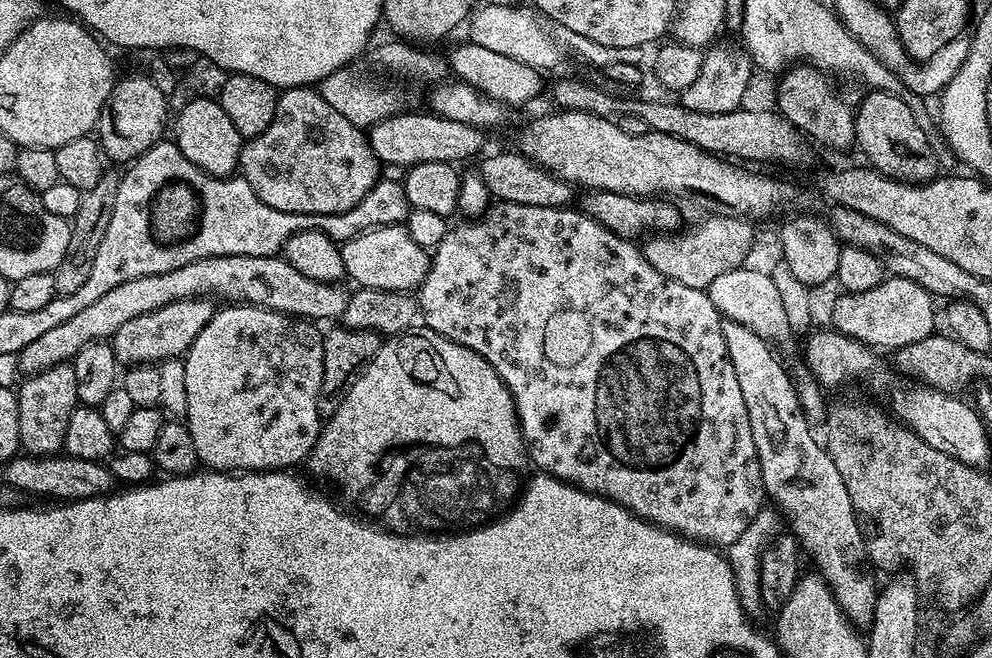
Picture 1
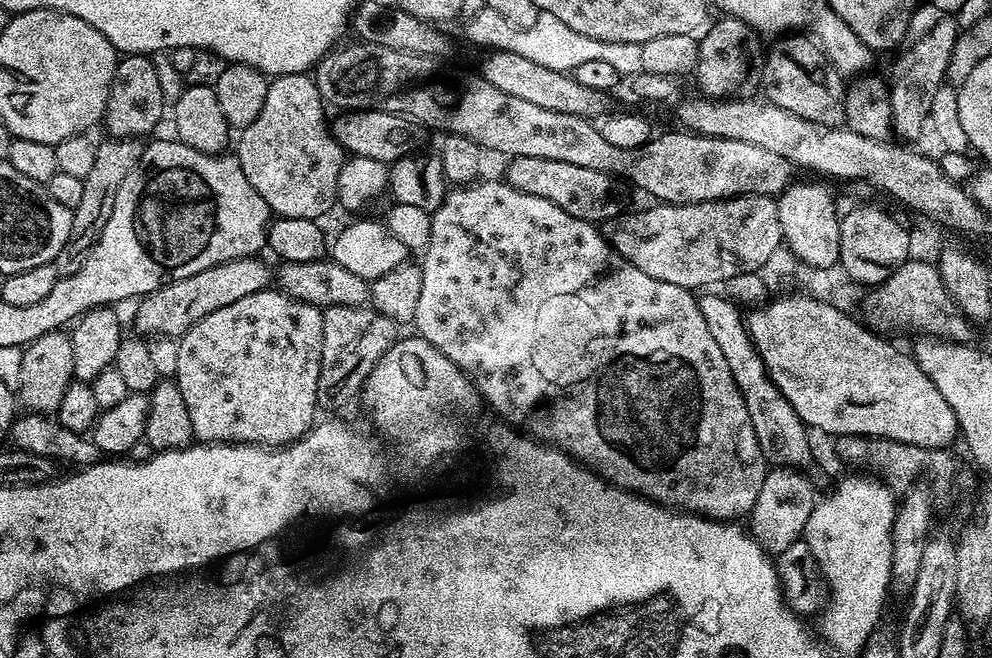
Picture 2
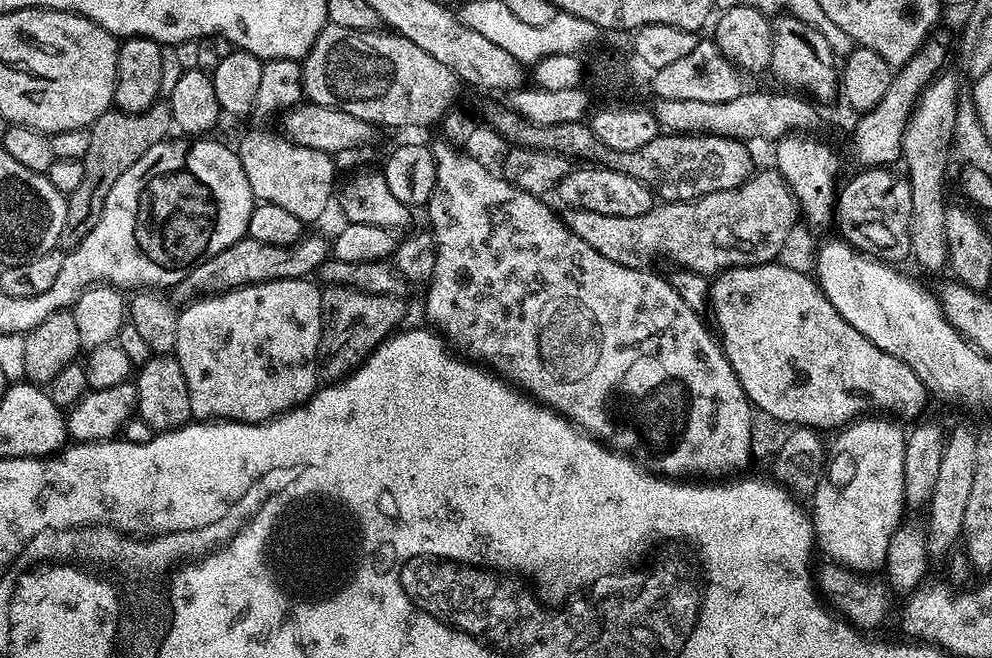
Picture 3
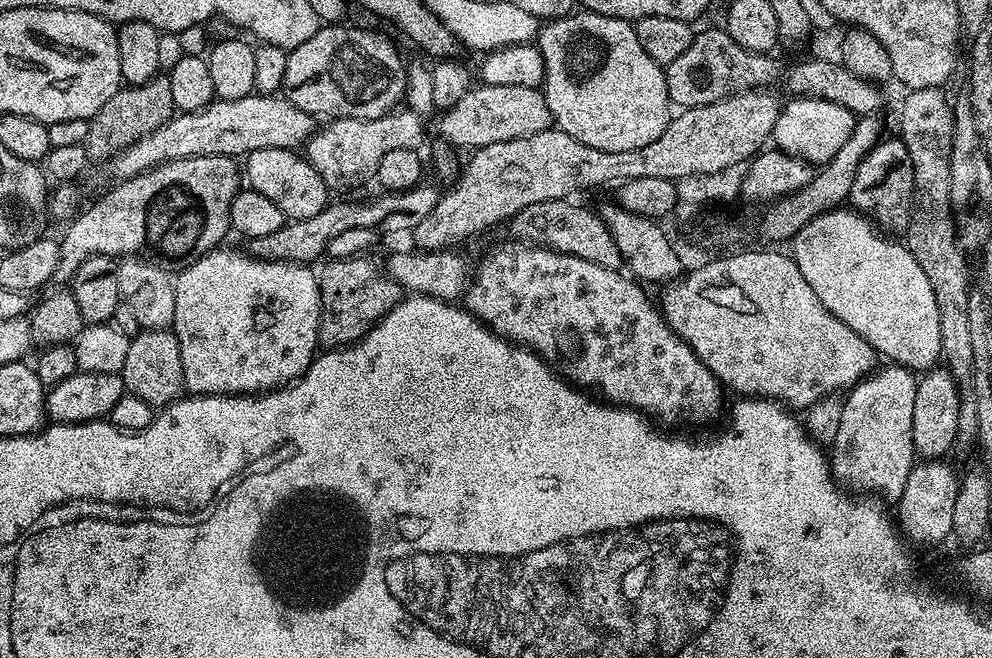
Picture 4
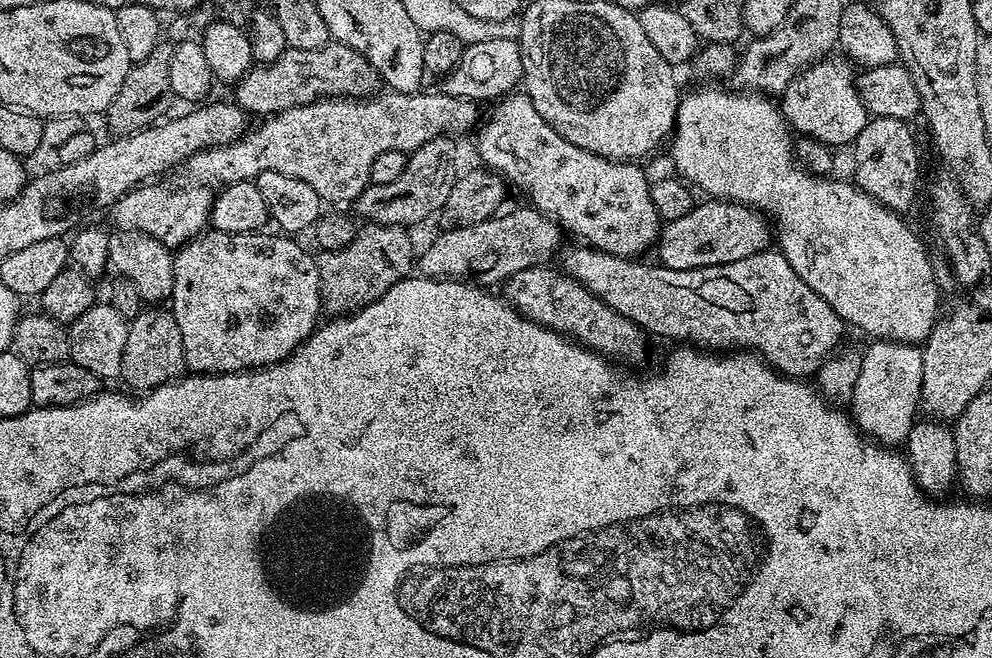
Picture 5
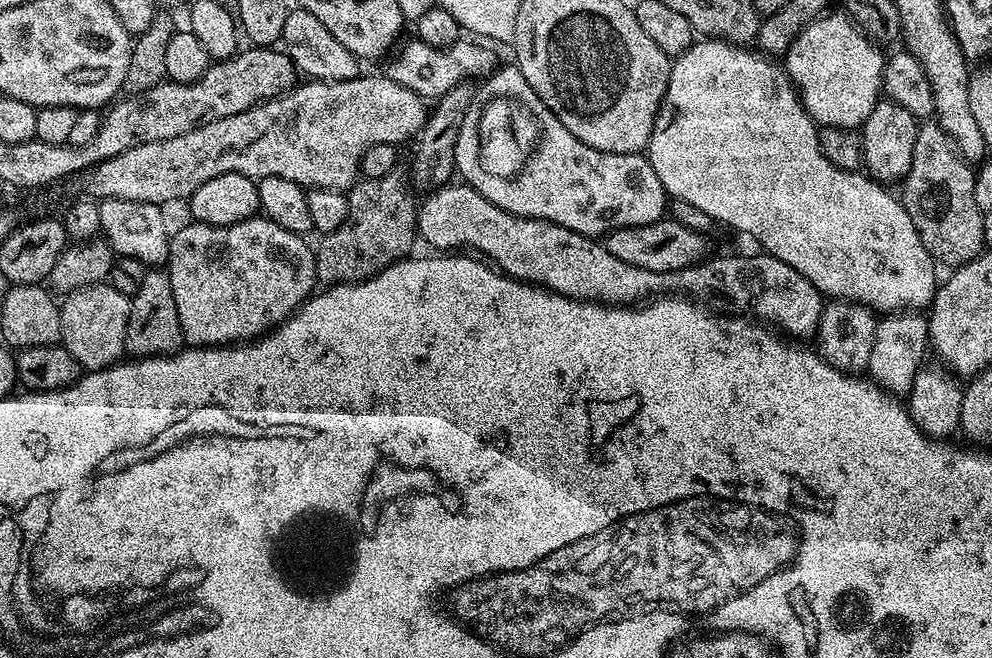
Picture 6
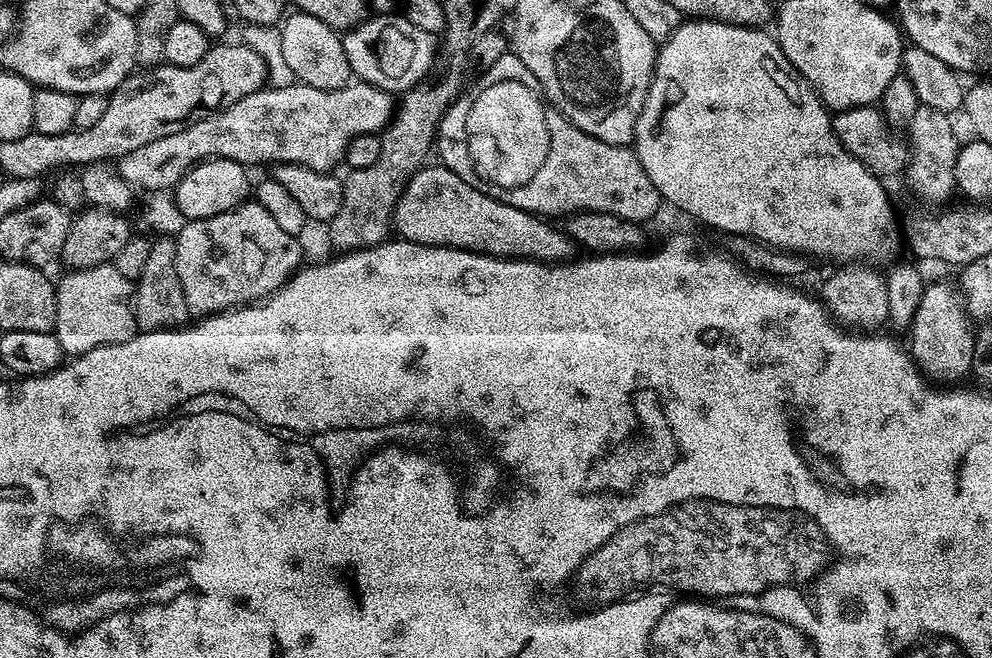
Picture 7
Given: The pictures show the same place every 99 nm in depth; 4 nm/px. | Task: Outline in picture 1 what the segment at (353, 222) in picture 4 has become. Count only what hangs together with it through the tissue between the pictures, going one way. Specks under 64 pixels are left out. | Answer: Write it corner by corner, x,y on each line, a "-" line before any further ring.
194,296
191,300
179,300
170,302
158,310
150,310
146,314
138,314
138,318
130,318
118,326
116,333
110,337
110,343
116,363
120,366
133,365
159,365
161,361
172,357
183,357
184,353
198,338
202,326
210,322
214,311
214,304
211,299

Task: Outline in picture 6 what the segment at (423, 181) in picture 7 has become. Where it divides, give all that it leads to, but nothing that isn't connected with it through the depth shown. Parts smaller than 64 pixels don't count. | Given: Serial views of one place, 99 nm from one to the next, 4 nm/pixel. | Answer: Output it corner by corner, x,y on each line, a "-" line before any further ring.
449,182
443,188
429,191
425,196
428,197
422,202
419,201
416,210
416,230
421,241
425,240
432,250
471,250
487,258
499,271
513,276
515,280
539,285
551,292
569,296
572,300
613,306
636,306
647,301
653,294
687,294
697,301
707,302
736,314
751,313
757,321
792,338
817,335
820,315
826,303
825,297
806,277
798,274
794,266
773,256
720,256
717,260
709,259
695,266
680,268
676,272
651,272
642,270
642,266
630,266
630,262
621,262
614,258
614,254
607,252
599,239
583,236
574,230
566,230
566,226
558,226
549,220
532,220
529,216
510,214
482,194
478,194
469,184

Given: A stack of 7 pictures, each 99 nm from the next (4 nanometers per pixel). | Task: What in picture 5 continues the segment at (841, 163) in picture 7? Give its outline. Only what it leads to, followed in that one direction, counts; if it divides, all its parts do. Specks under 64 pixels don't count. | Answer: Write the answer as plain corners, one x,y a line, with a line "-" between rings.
700,88
697,92
685,91
681,95
680,105
676,111
676,126
670,136
672,160
676,163
677,168
675,171
689,185
695,186
697,189
700,187
705,192
703,194
705,197
717,200
734,200
741,204
747,204
765,217
772,219
774,236
778,241
779,251
783,252
786,262
790,262
790,266
798,274
798,278
802,278
802,282
806,282
806,286
810,286
810,290
818,293
840,315
840,319
844,321
845,325
852,327
853,324
854,327
869,332
872,338
882,340
900,340
904,344
914,345
919,345
927,340
938,319
938,311
936,312
938,287
933,272
933,261
928,260
928,252
924,249
923,242
908,229
908,224
904,221
905,217
880,204
874,197
868,196
855,183
849,182
847,184
844,180
813,176
812,173
807,172
804,165
794,155
794,136
788,127
787,120
784,119
784,113
780,111
779,107
775,103
771,104
773,101
767,95
753,94
748,90
736,92
723,92
720,88

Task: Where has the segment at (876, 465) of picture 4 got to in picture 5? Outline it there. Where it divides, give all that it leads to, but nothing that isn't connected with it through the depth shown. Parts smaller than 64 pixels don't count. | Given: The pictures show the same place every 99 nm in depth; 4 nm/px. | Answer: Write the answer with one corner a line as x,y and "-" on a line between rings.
877,339
868,349
863,349
862,374
858,374
858,383
854,385
850,415
865,437
882,438
888,446
903,445
918,419
916,408
918,412
921,407
921,390
921,349
900,340

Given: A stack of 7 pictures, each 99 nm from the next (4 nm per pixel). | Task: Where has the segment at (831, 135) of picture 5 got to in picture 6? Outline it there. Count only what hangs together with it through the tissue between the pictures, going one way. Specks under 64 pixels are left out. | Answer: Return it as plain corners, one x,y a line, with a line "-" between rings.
832,10
808,23
790,42
782,67
817,125
856,130
882,96
886,56
880,52
883,51
847,14

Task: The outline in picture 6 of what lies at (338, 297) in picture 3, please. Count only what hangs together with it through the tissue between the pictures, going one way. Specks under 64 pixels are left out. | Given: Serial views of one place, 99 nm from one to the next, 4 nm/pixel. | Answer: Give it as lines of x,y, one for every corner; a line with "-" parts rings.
393,174
390,176
383,176
382,178
378,178
377,180
365,180
363,178
357,179
356,183
352,185
351,188
347,189
346,195
348,198
348,213
346,214
346,222
342,222
342,226
338,226
338,230
334,230
333,232
327,233
323,237
324,240
320,245
315,245
314,255
316,258
316,279
319,281
321,285
324,286
335,286
337,284
351,284
353,282
359,282
361,280
369,280
371,276
376,276
379,274
384,268
388,268
392,264
396,263
397,260
403,260
405,257
409,255
408,252
412,248
412,243
417,243
418,233
416,230
416,210
417,205
412,204
412,198
408,194
409,185
399,180
399,175

